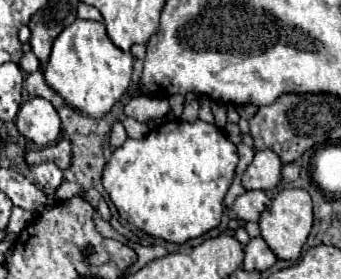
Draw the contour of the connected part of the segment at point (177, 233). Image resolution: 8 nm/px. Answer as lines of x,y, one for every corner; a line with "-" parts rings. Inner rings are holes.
170,121
156,127
138,141
126,139
126,143
118,147
108,161
102,175
102,185
108,191
112,203
116,205
120,217
124,217
132,227
164,241
184,243
218,227
224,213
222,201
234,179
236,163
236,145
230,143
216,125
206,121

